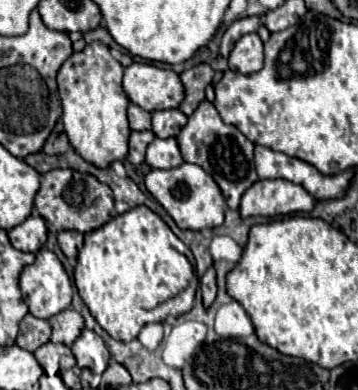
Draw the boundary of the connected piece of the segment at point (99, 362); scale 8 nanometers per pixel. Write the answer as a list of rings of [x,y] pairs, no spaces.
[[[86,327],[74,341],[72,353],[78,361],[78,367],[86,367],[94,373],[102,373],[110,361],[110,353],[108,353],[108,347],[102,341],[102,337]]]

